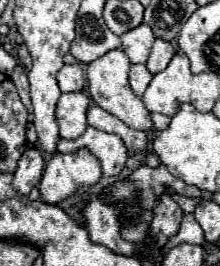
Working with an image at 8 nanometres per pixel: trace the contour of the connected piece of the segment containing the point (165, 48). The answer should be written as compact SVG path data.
M155 40L153 48L151 48L151 54L149 54L149 60L147 60L147 70L151 74L157 74L161 70L167 68L167 64L171 62L171 58L175 56L175 46L171 42L165 42L165 40Z

